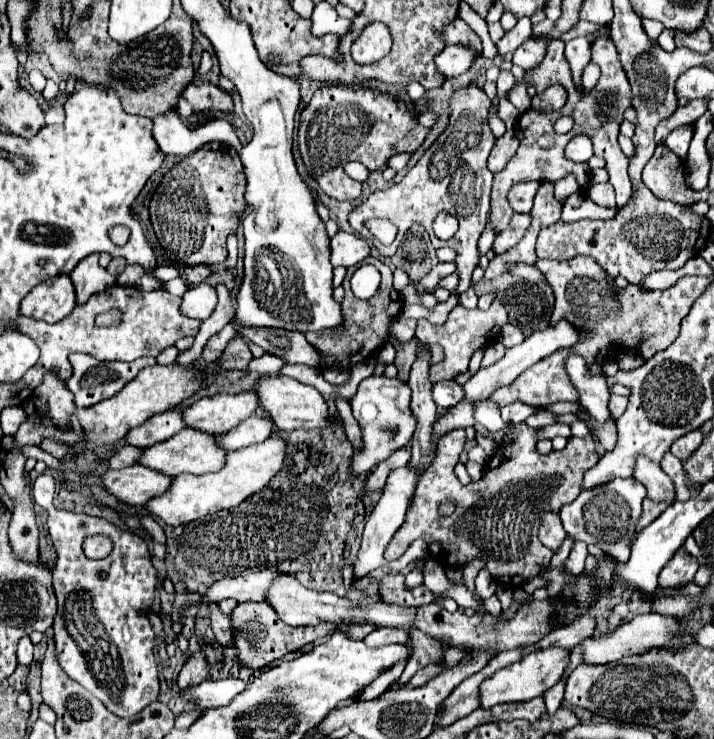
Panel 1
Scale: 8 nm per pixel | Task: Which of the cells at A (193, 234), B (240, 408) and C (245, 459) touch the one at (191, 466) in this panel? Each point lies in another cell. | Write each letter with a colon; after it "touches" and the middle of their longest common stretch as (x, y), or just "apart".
A: apart
B: touches (201, 431)
C: touches (204, 473)

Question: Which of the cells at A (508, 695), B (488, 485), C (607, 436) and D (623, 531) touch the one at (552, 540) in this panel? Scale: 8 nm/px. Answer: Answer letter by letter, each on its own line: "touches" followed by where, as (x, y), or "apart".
A: apart
B: touches (538, 530)
C: apart
D: touches (562, 524)

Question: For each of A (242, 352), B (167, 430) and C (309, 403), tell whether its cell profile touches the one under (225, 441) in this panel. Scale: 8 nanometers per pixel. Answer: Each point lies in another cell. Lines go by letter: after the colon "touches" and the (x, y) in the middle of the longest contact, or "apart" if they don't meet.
A: apart
B: apart
C: touches (272, 421)

